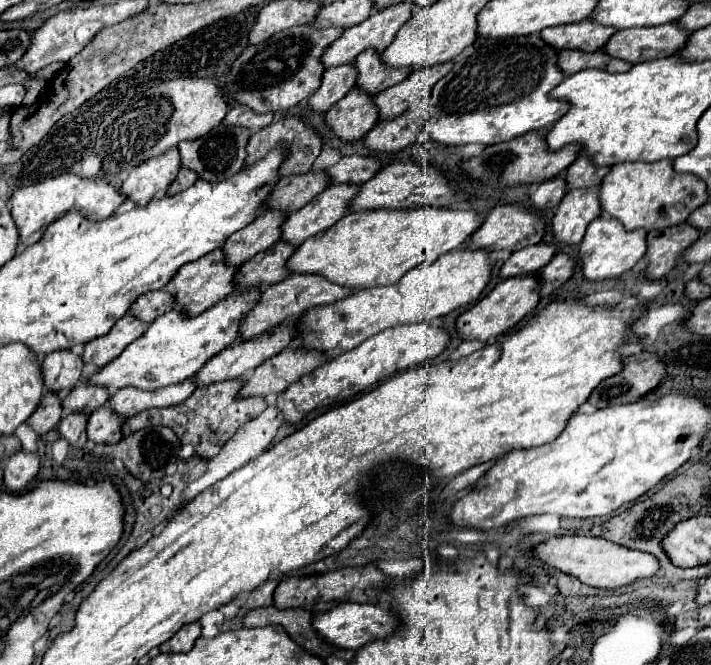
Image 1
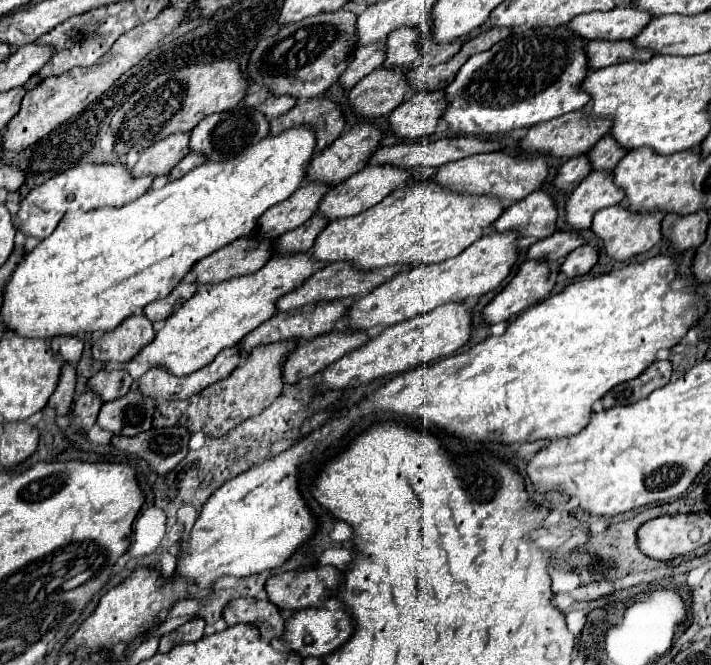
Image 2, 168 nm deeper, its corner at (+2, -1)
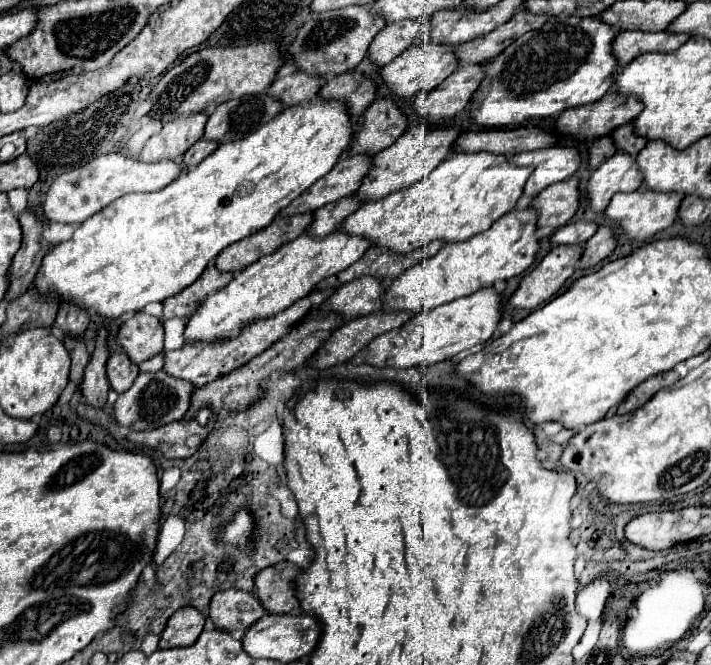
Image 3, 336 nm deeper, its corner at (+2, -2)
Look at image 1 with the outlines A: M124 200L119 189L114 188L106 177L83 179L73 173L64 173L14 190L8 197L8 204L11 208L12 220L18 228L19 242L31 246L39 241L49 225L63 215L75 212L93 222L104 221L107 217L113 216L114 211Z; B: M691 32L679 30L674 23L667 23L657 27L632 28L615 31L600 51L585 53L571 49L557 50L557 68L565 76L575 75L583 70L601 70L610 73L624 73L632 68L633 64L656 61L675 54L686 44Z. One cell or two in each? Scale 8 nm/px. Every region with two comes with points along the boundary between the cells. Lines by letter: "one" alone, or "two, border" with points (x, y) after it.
A: one
B: two, border (601, 49), (609, 56), (626, 60), (632, 64)

